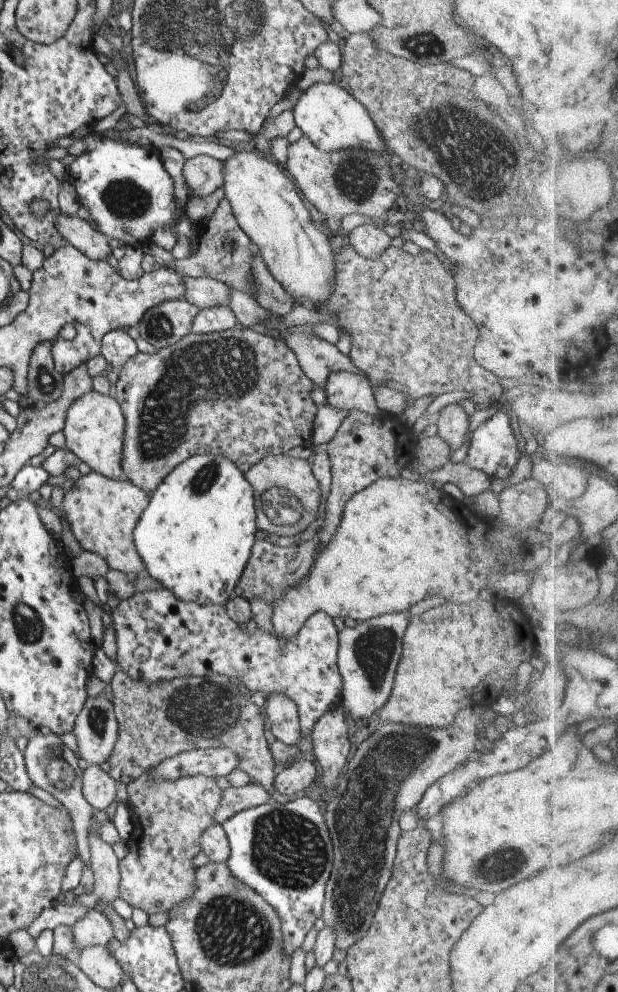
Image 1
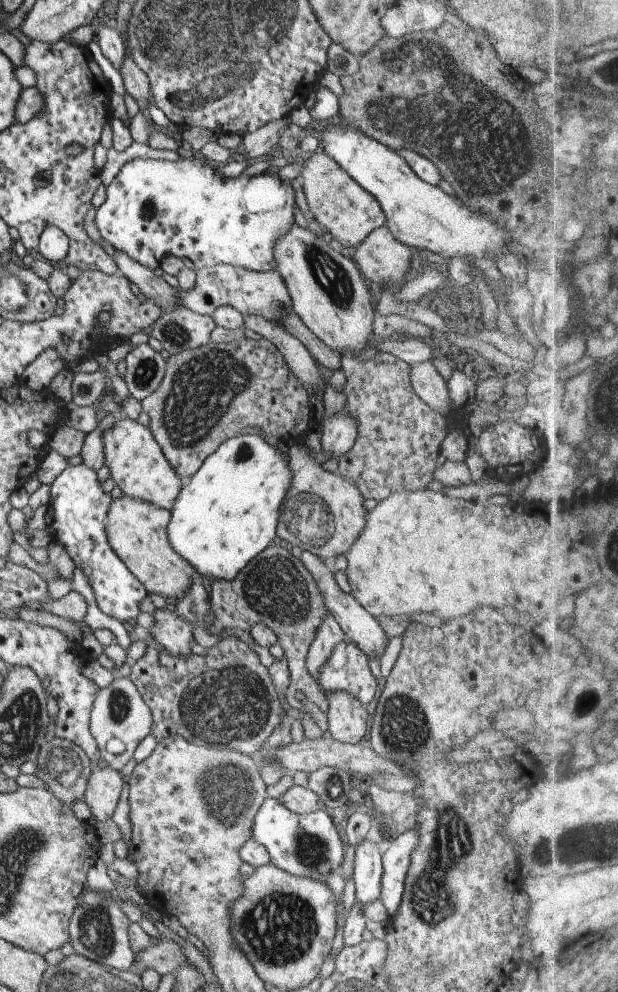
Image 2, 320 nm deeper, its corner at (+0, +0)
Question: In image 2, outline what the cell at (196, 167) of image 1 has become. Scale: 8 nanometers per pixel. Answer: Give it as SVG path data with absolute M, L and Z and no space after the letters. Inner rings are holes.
M284 117L279 120L273 120L273 122L269 122L255 130L246 138L240 148L245 153L245 161L267 155L269 150L271 151L271 148L277 145L279 136L283 134L283 130L286 130L289 125L289 118Z

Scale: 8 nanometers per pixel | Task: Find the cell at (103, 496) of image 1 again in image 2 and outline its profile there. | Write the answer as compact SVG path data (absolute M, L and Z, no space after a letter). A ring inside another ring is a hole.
M121 494L119 498L111 500L109 511L105 514L105 538L109 548L150 597L163 597L173 603L187 594L191 578L197 572L193 572L193 568L169 548L165 534L167 522L169 511L166 509Z

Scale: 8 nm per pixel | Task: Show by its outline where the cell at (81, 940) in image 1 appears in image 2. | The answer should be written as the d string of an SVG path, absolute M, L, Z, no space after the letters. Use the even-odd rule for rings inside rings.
M159 940L155 946L150 943L147 948L135 952L134 963L129 970L138 975L145 970L153 970L161 976L180 968L181 954L182 950L175 942Z

